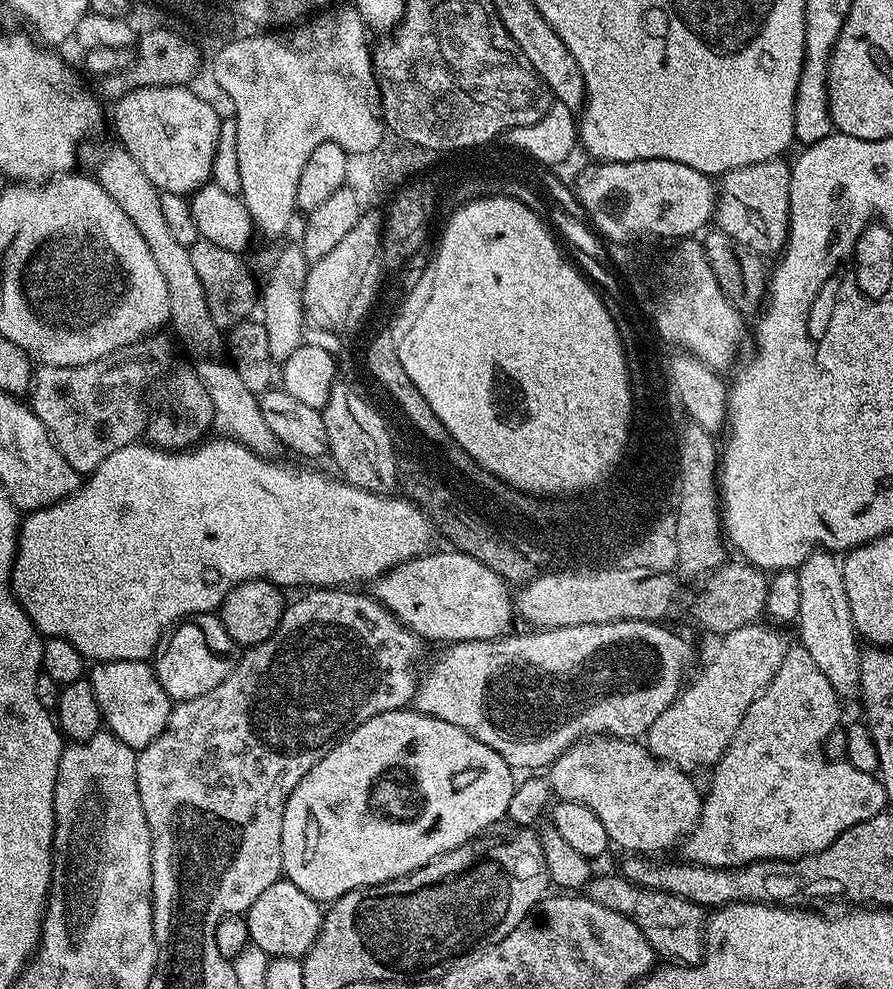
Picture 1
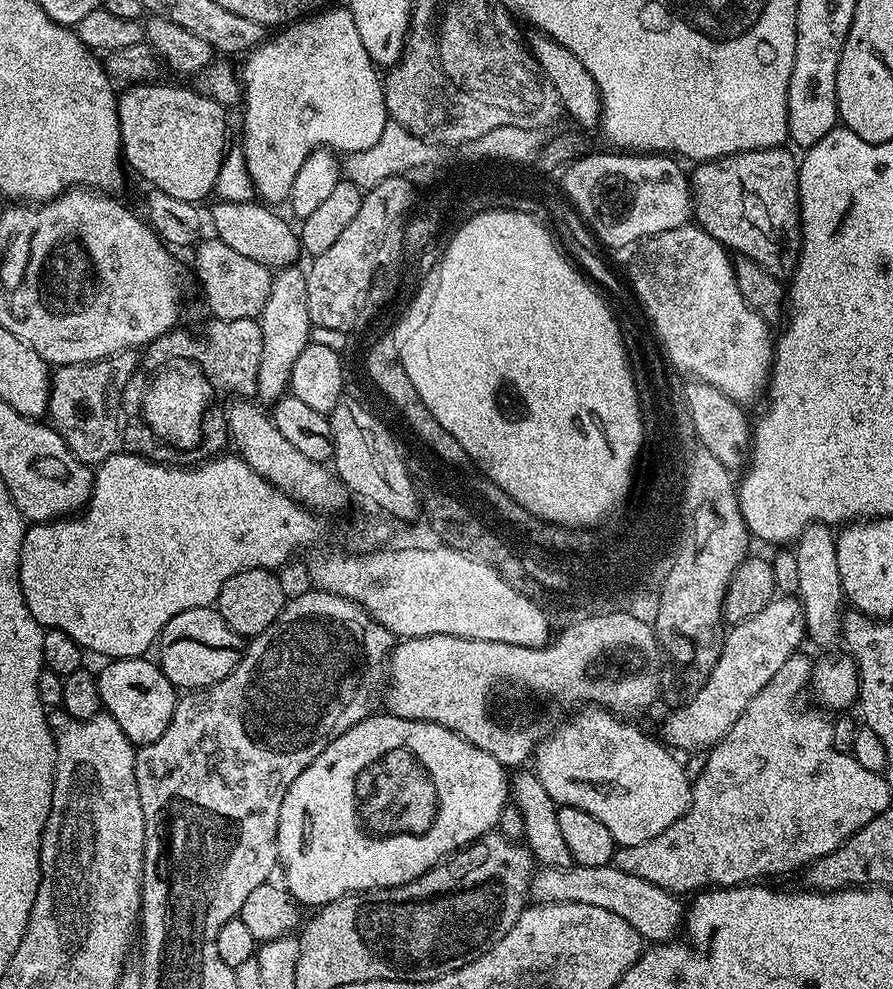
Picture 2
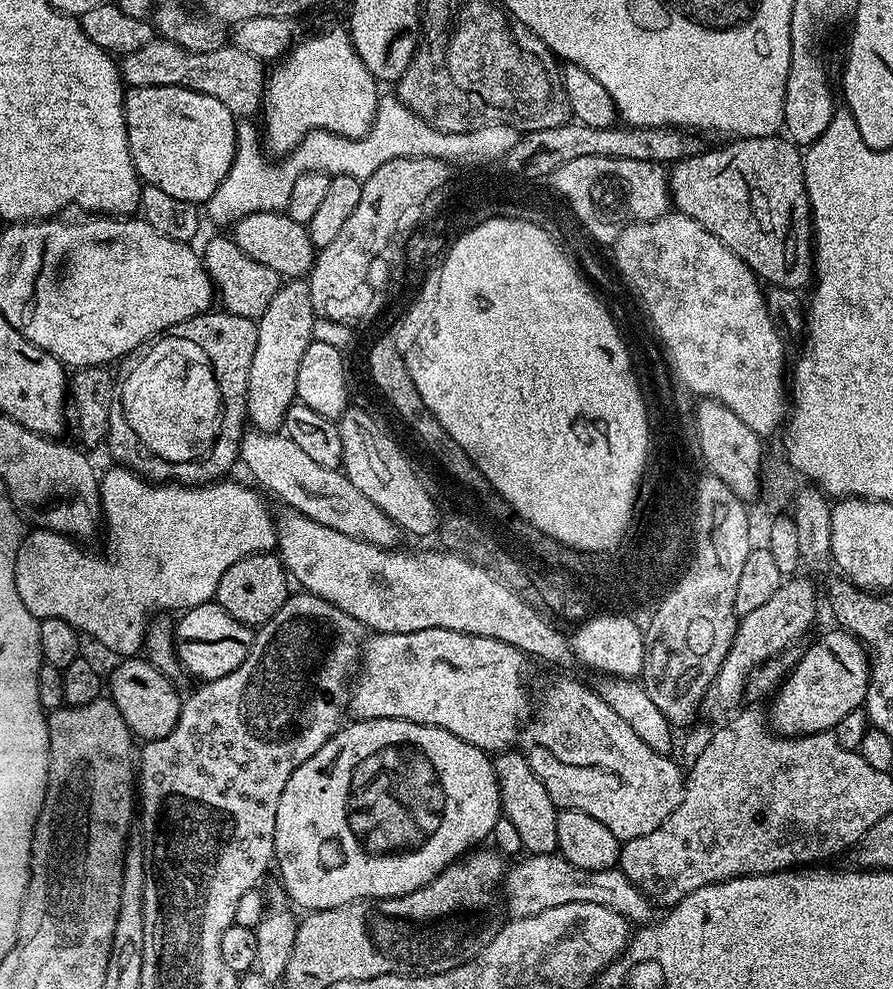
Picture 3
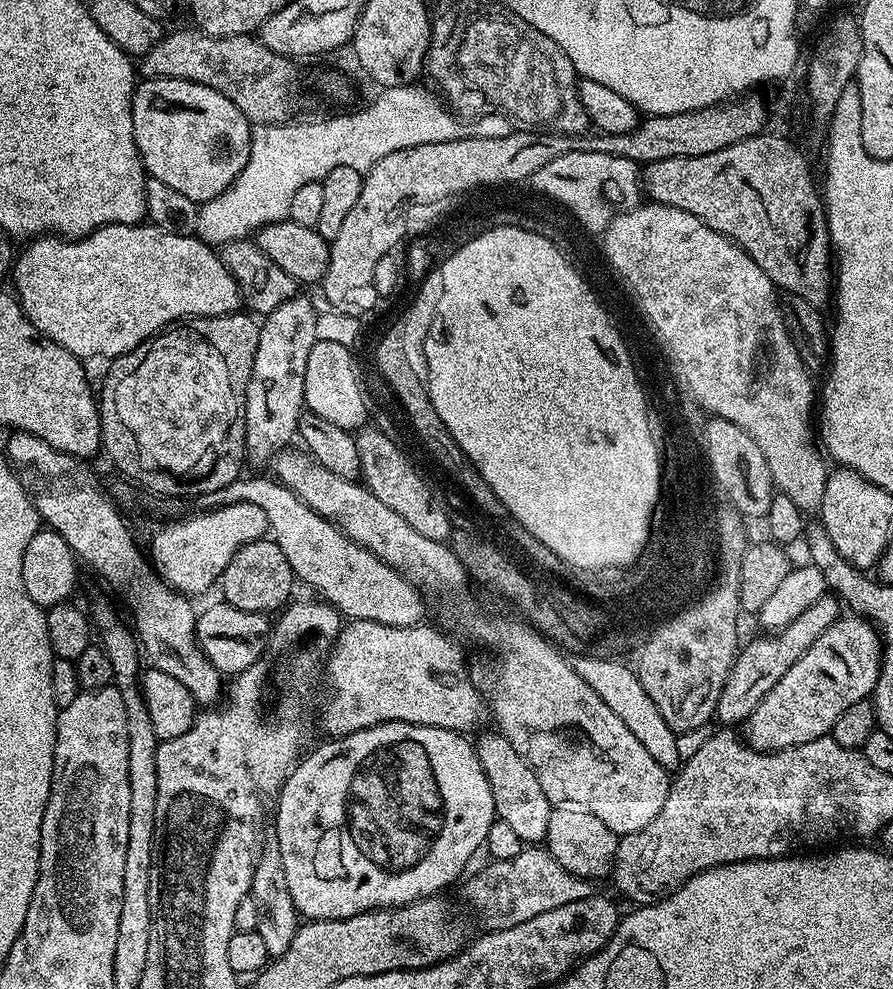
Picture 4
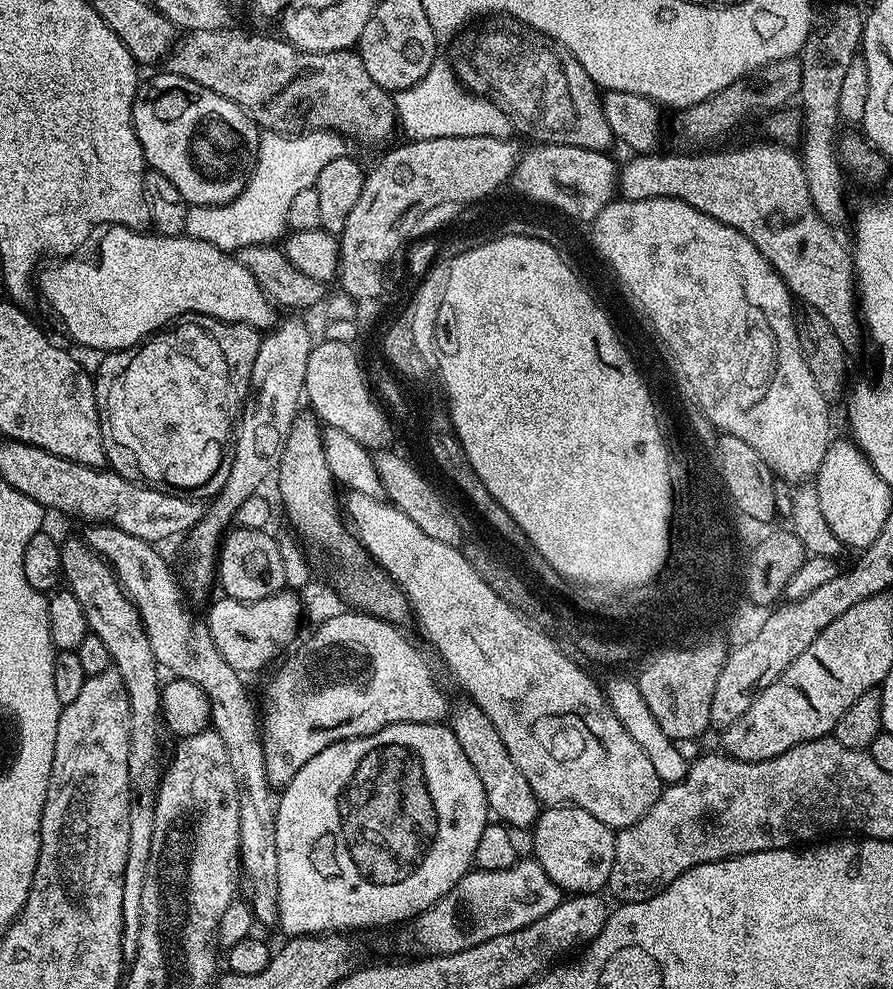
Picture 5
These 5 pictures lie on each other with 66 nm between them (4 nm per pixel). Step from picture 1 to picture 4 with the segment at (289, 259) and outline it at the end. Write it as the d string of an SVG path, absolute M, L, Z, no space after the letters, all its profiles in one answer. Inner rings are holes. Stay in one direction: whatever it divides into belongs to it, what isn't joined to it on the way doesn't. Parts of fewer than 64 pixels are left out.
M297 294L263 317L258 334L258 354L254 354L244 407L243 442L249 465L267 465L293 443L296 427L306 408L306 361L317 341L317 315L317 309L312 309L304 294Z

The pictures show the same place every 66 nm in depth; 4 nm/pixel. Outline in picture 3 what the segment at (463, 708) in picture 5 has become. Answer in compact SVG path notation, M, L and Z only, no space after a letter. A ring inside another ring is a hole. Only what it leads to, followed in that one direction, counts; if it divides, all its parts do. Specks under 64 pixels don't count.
M505 750L495 757L496 781L500 783L500 810L503 819L518 829L524 852L534 856L550 856L558 849L558 809L546 786L534 774L523 751Z

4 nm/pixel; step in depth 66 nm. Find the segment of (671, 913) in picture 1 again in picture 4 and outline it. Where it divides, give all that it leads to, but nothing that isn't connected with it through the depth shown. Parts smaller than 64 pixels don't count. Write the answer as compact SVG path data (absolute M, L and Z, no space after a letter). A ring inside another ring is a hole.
M528 846L514 858L492 860L481 872L470 876L463 881L464 896L476 911L477 918L485 924L483 927L490 932L510 930L510 926L538 918L538 914L546 914L546 910L558 910L558 906L567 906L594 894L593 881L584 880L570 874L564 866L558 866L544 846Z

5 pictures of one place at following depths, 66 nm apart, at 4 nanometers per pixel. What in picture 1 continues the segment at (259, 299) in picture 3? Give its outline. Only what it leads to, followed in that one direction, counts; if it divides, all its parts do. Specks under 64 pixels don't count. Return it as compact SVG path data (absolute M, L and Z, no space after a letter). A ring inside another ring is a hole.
M201 239L193 242L188 253L190 262L194 262L194 271L198 274L198 278L202 278L202 290L206 290L210 314L221 330L231 330L236 325L243 324L257 311L258 280L256 284L241 253L222 250L222 246L214 246L214 242Z

